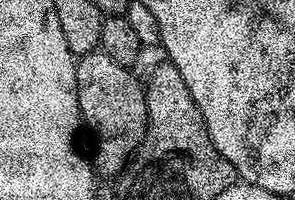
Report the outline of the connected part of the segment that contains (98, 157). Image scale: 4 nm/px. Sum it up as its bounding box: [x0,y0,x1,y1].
[76,51,148,179]

